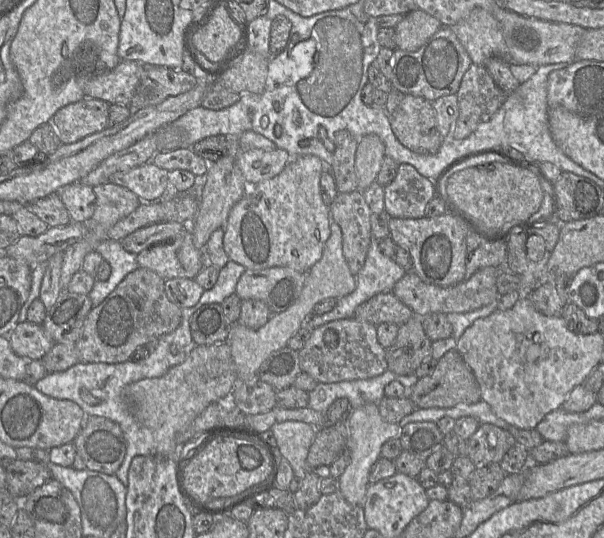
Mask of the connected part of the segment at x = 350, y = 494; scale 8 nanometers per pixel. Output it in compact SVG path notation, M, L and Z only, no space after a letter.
M371 402L352 410L347 421L347 427L346 448L349 451L350 463L337 479L338 490L347 502L363 508L367 488L370 484L369 475L371 468L381 458L382 445L390 439L399 438L402 428L400 424L385 422L379 413L378 405Z

